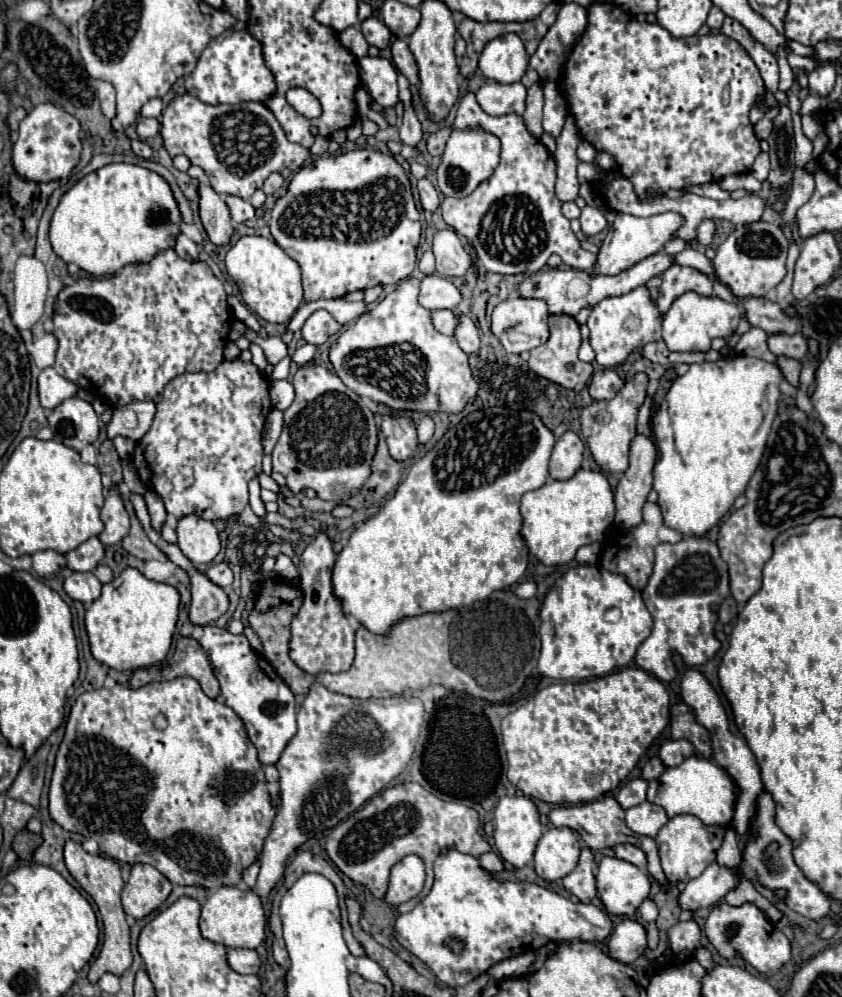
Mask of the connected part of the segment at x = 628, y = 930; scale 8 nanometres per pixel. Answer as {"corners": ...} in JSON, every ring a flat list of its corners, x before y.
{"corners":[[634,919,620,921,608,939,608,955,618,963,634,963,644,955,644,949,646,931]]}

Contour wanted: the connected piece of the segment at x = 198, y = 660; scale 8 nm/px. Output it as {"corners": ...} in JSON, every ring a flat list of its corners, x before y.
{"corners":[[180,637,176,641,174,657,170,657,168,663,162,665,158,671,160,671,158,681,168,681,174,677,190,675,202,685,202,691,210,699,216,699,220,695,220,685,218,685,218,679,212,675,208,657,202,651,200,643,192,637]]}

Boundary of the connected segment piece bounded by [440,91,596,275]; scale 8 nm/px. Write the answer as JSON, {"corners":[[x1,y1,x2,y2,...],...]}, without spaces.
{"corners":[[468,91,458,105,454,127,470,129,478,125,500,137,500,163,470,195,462,199,444,197,440,205,444,221,456,233,470,239,476,257,492,273,534,275,544,269,552,253,558,253,562,261,574,269,590,271,596,255,580,247,580,241,570,229,570,221,560,211,562,203,554,195,556,163,552,153,546,151,540,139,530,137,520,115,492,117,480,109,474,93]]}

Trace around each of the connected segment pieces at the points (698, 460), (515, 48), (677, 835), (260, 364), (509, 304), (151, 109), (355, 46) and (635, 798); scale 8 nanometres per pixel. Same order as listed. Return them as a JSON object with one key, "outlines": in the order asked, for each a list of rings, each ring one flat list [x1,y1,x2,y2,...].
{"outlines":[[[740,355,740,357,732,359,732,361,724,361,724,367,720,363,694,363,694,365,690,365,690,369,688,369,686,375,678,377,674,381,674,385,666,393,664,401,659,406,651,422,652,433,654,433,654,445,658,449,658,461,656,461,653,471,653,489,658,491,658,505,662,509,664,525,668,525,670,529,676,529,676,531,680,531,684,535,690,535,690,537,704,537,732,509,736,497,746,491,746,485,748,485,750,477,754,475,754,471,756,471,756,467,758,467,758,463,760,463,760,459,763,457,768,435,777,415,777,413,772,415,771,411,768,417,767,411,763,409,764,405,762,401,764,401,764,398,780,398,779,385,783,379,781,369,776,367,774,363,768,363,768,361,762,361,762,359,756,359,756,357]],[[510,33,492,39,480,57,480,71,498,83,516,83,528,69,528,53,518,35]],[[676,815,672,817,656,835,656,845,660,851,660,861,670,883,688,883,702,875,702,871,716,859,716,851,722,843,724,827,720,825,702,825,700,819,692,815]],[[252,343,250,345,250,353,252,353,252,363,266,375,266,377,270,377,270,373,272,373,272,365,266,361,266,357,264,357,264,353,262,353,262,349,256,345,256,343]],[[512,297,498,303,492,311,492,333,498,337,502,347,508,353,522,353,530,351,548,339,548,305,542,299,526,299,526,297]],[[150,99,150,101,142,107,140,115,142,115,142,117,160,117,160,115,162,115,162,109,164,109,164,105,162,105,160,99]],[[358,25,340,31,340,33,338,33,338,39,340,39,340,43,342,43,356,59,362,59,362,57,368,53,368,43,366,43,366,39,364,39,364,35,362,35,362,31,360,31]],[[632,779,628,783,624,783,616,795,616,801,624,807,624,809,630,809,630,807,636,807,640,803,646,801,646,787,648,783,644,779]]]}

